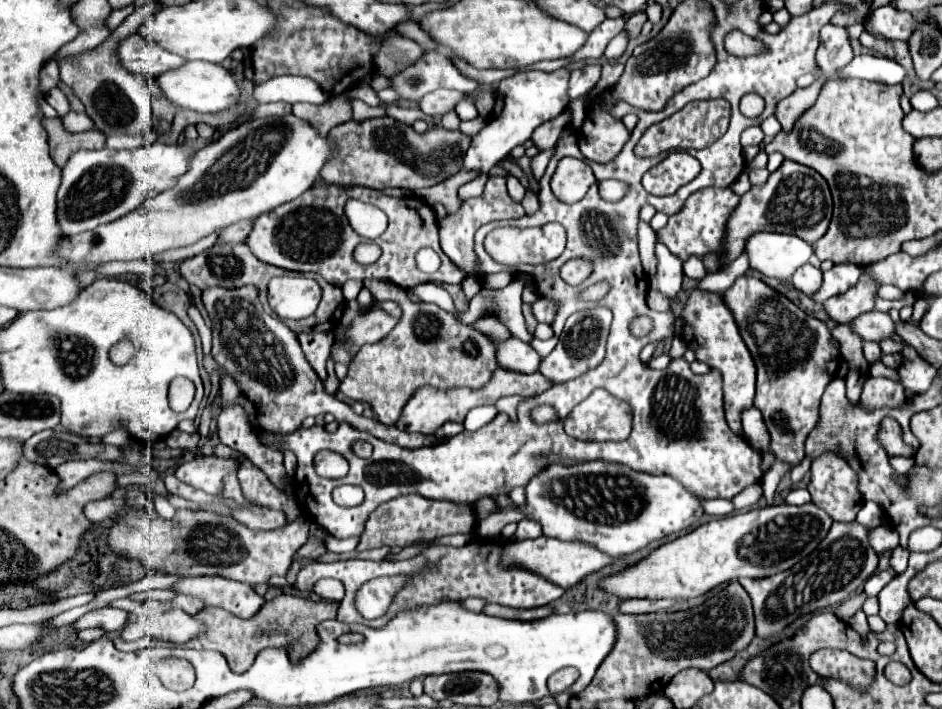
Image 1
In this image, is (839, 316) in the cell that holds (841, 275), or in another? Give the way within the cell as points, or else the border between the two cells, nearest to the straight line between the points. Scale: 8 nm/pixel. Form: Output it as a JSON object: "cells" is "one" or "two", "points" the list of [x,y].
{"cells":"two","points":[[819,305],[831,297],[842,295],[846,290],[853,288],[860,281],[861,275],[865,271]]}

